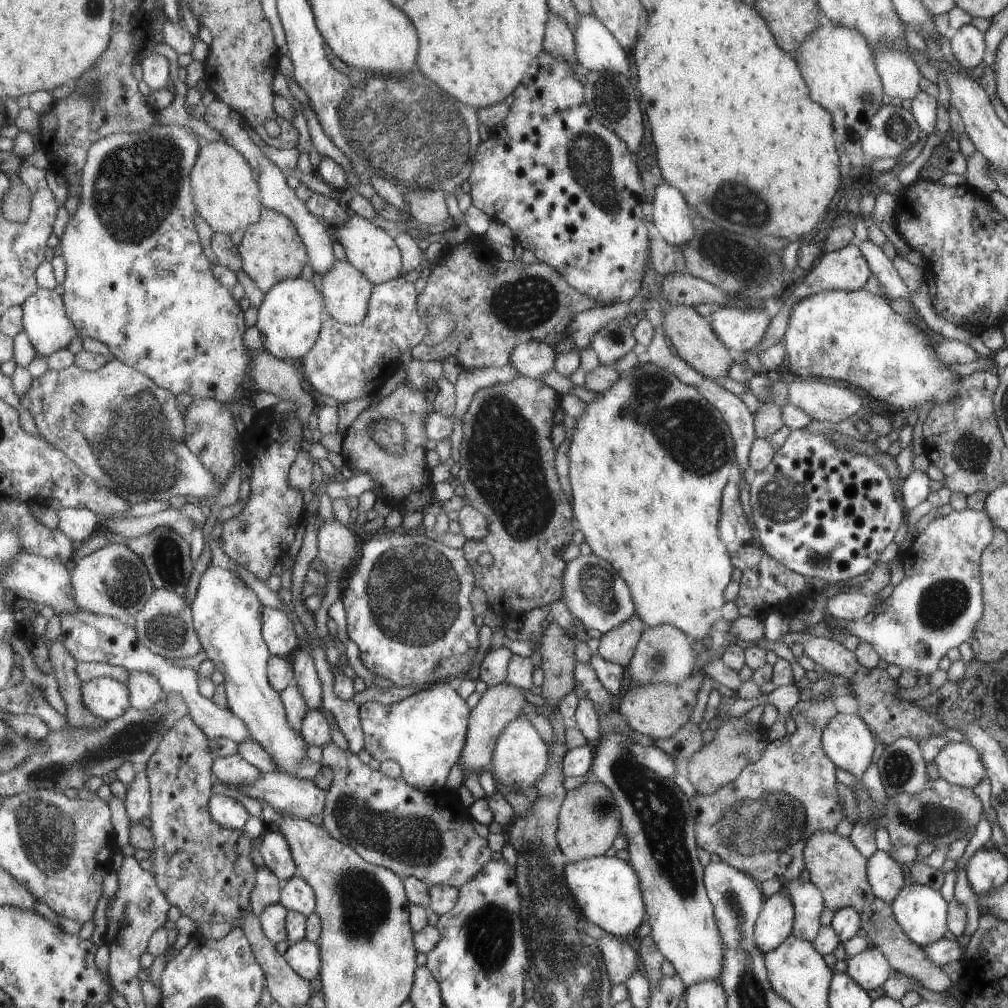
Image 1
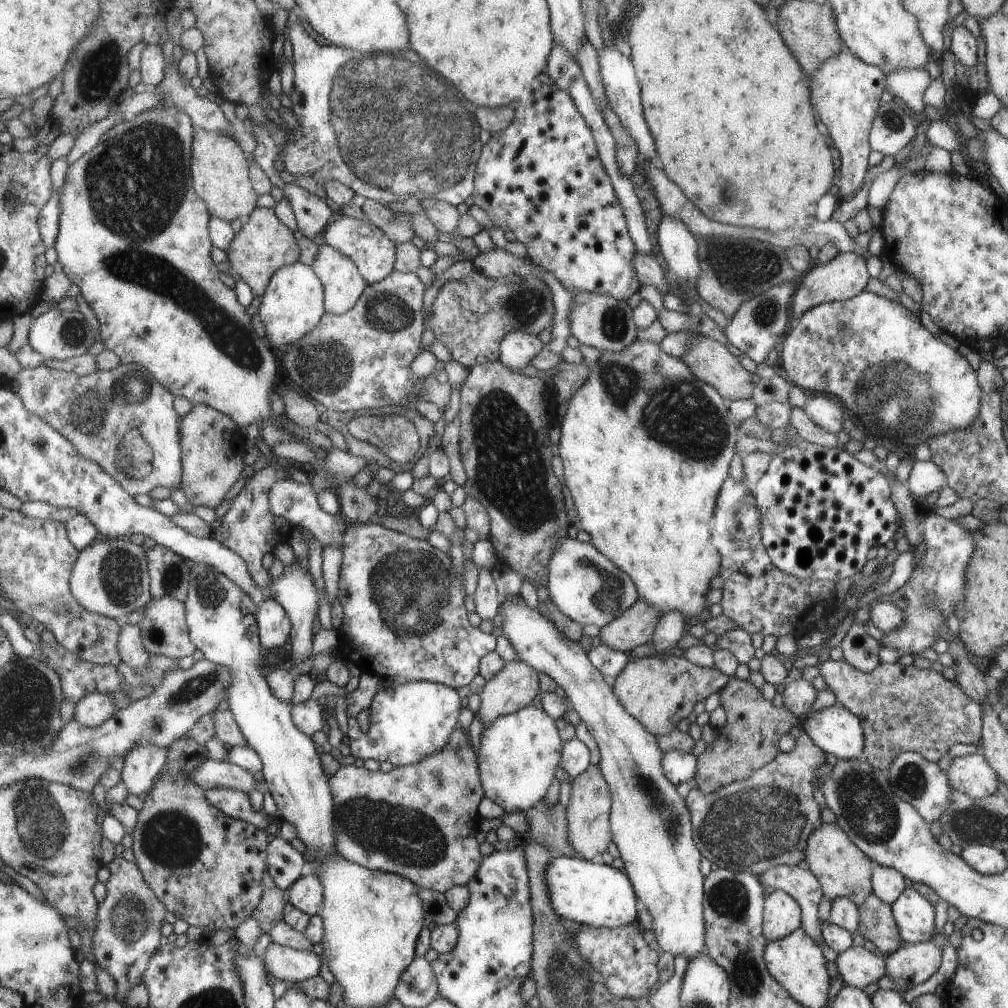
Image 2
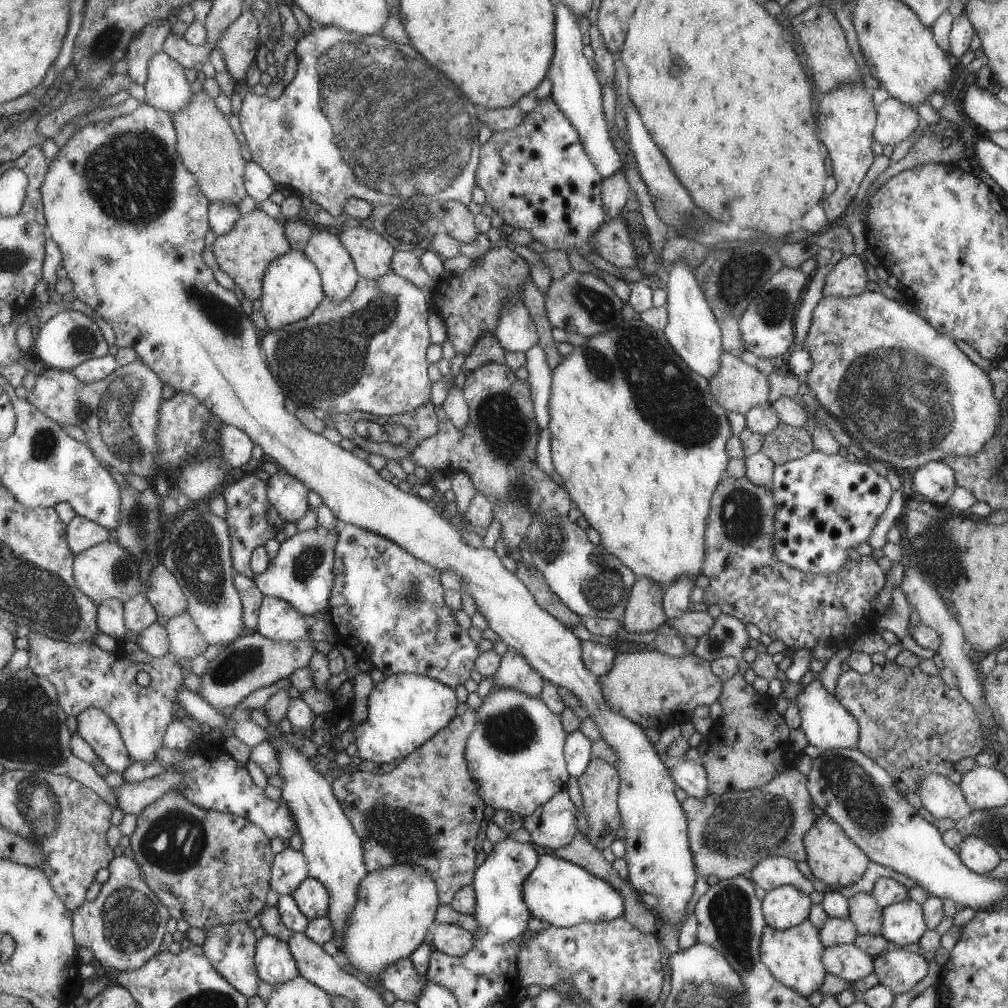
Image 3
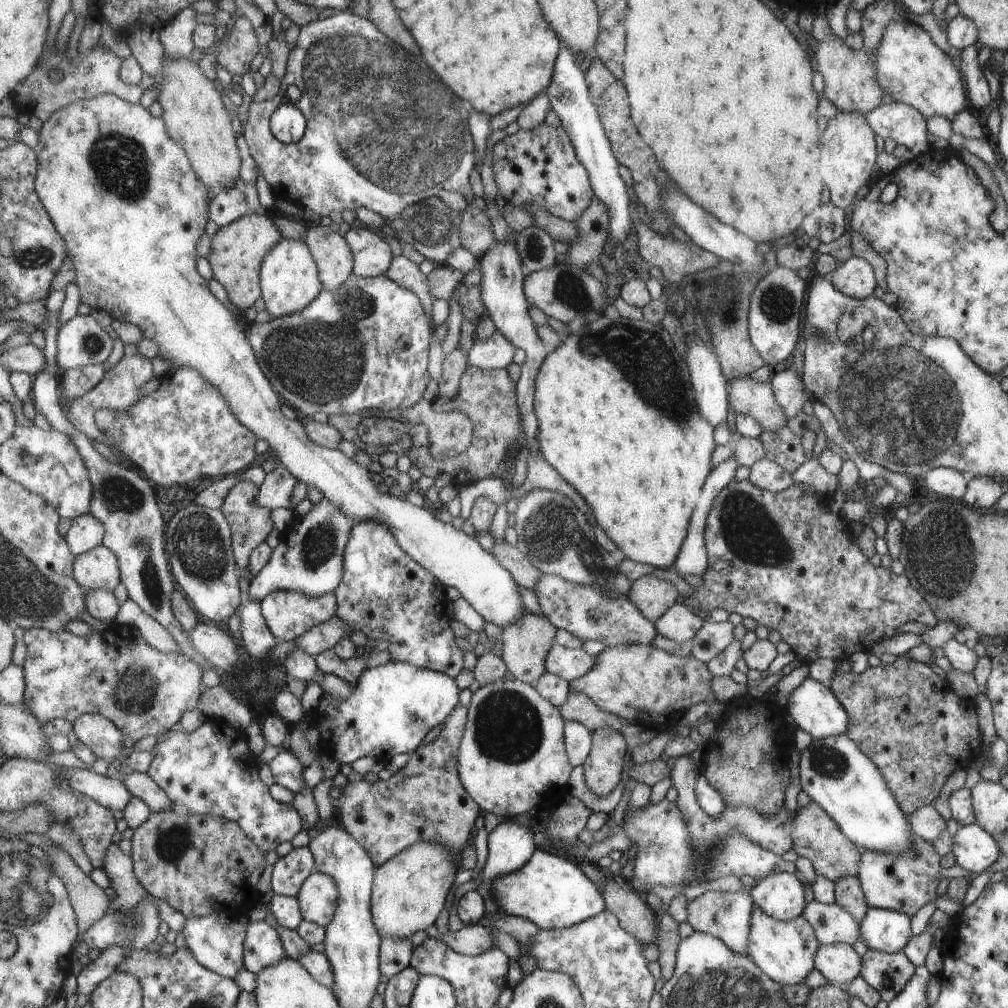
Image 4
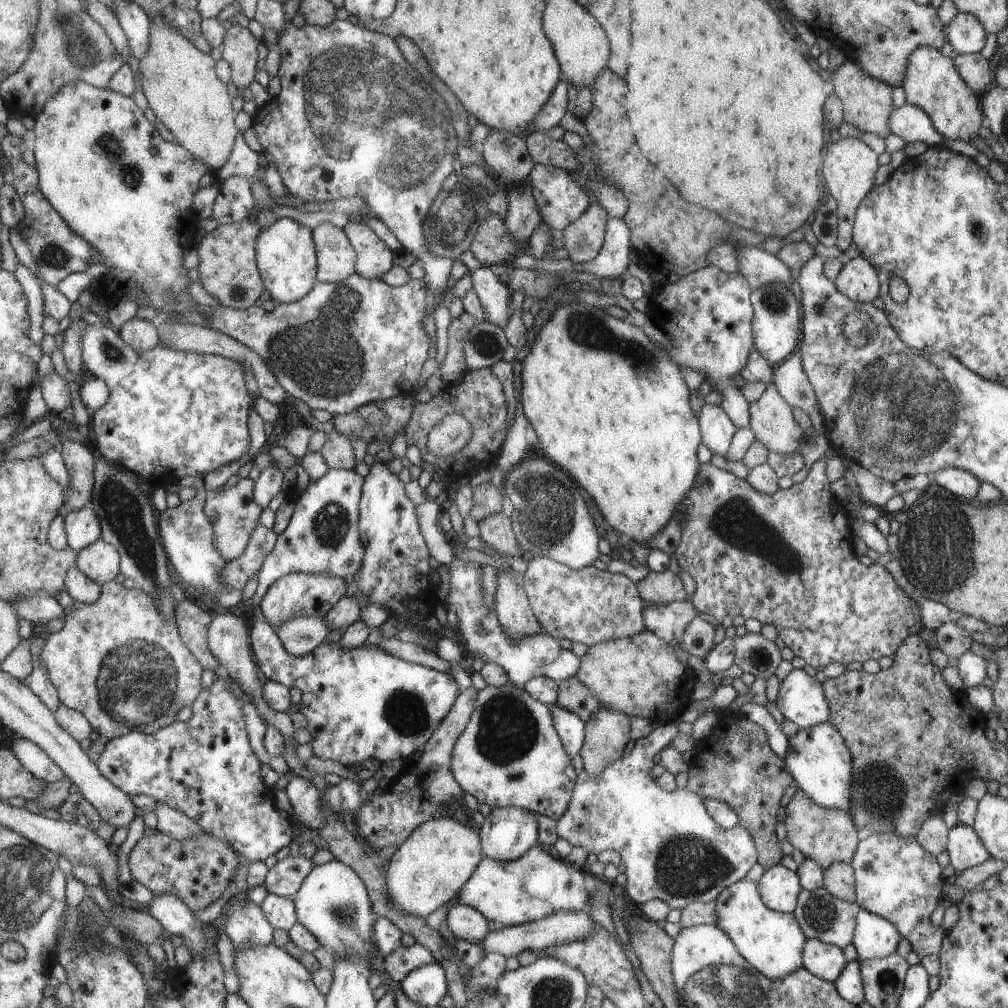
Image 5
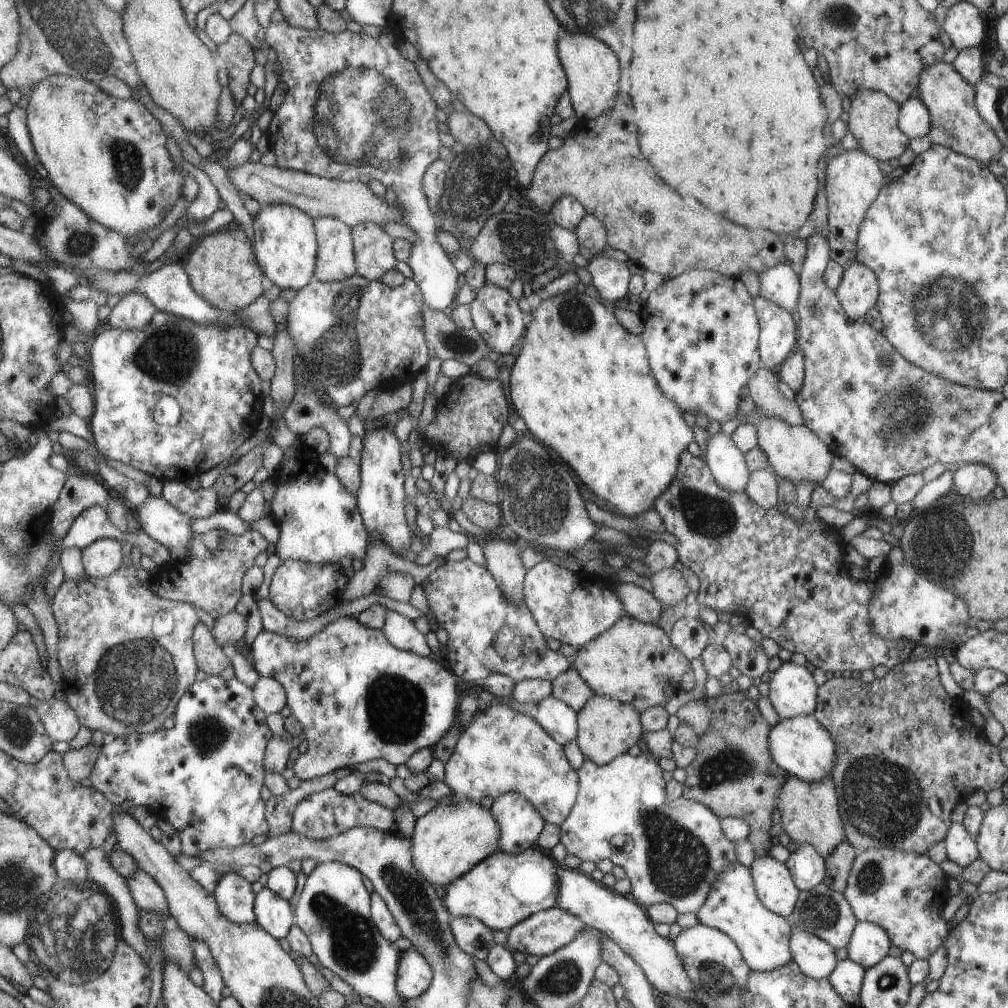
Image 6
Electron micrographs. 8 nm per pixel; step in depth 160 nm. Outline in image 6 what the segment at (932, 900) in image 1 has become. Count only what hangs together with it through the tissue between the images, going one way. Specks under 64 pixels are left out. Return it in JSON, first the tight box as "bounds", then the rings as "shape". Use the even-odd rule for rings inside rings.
{"bounds":[846,921,890,969],"shape":[[[858,921],[846,946],[846,958],[864,969],[873,967],[887,955],[889,945],[890,937],[879,925]]]}

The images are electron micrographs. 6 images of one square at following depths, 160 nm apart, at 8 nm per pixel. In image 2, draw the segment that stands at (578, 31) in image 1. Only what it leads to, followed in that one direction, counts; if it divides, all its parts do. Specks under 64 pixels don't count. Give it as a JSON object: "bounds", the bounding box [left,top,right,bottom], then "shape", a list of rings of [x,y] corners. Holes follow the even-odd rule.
{"bounds":[597,44,657,162],"shape":[[[603,44],[599,56],[597,56],[597,64],[601,84],[603,84],[603,90],[605,90],[604,94],[609,98],[611,110],[619,116],[621,126],[635,138],[637,148],[639,148],[638,157],[641,160],[647,158],[647,160],[657,162],[653,138],[643,119],[642,107],[640,106],[640,88],[629,56],[624,56],[617,51],[613,44],[610,47]]]}

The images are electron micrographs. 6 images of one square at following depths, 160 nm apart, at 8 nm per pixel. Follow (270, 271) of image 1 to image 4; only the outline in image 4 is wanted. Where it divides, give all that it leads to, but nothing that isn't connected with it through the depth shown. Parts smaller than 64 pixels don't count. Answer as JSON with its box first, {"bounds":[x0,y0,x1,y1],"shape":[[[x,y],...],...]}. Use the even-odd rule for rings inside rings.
{"bounds":[207,211,283,310],"shape":[[[259,211],[220,227],[211,239],[211,250],[207,259],[213,270],[213,278],[225,288],[229,300],[240,310],[251,308],[262,298],[263,289],[259,284],[262,262],[283,237],[276,222]]]}

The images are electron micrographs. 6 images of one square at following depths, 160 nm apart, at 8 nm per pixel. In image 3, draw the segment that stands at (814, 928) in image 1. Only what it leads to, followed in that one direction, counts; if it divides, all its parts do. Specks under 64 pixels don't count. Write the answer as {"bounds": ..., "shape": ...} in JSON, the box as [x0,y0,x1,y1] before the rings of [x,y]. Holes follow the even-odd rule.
{"bounds":[743,856,813,895],"shape":[[[766,856],[743,876],[755,883],[762,893],[781,885],[791,885],[809,895],[813,891],[811,881],[803,877],[795,864],[795,861],[787,857]]]}

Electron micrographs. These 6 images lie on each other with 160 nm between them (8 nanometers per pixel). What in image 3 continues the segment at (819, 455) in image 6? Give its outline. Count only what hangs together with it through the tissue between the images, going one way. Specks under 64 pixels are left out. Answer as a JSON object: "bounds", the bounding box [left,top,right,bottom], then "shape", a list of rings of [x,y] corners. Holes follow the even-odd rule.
{"bounds":[709,350,770,415],"shape":[[[722,350],[718,369],[709,383],[714,399],[727,412],[744,415],[750,408],[770,403],[768,378],[727,351]]]}

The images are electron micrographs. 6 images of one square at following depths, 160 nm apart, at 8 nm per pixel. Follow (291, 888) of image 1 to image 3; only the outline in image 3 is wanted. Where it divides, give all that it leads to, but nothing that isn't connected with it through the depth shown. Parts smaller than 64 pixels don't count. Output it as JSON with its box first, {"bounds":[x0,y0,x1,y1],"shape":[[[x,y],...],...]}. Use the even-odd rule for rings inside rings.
{"bounds":[292,877,330,920],"shape":[[[307,877],[292,894],[310,920],[327,917],[330,911],[330,892],[319,879]]]}

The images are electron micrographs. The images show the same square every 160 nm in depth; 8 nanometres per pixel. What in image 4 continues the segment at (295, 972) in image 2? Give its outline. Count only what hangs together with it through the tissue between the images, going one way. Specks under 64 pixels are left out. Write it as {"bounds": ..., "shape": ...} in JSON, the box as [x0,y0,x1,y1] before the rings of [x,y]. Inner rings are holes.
{"bounds":[245,919,287,975],"shape":[[[264,919],[250,923],[245,946],[245,968],[255,975],[287,958],[278,929],[273,928]]]}

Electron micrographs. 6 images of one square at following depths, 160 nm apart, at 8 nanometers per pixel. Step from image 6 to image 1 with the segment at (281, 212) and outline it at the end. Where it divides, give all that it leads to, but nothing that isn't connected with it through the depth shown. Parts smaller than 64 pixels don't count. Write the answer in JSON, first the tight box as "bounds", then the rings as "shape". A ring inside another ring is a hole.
{"bounds":[255,275,326,363],"shape":[[[299,275],[282,280],[266,293],[255,325],[264,336],[263,348],[277,358],[300,363],[317,344],[326,316],[322,289]]]}

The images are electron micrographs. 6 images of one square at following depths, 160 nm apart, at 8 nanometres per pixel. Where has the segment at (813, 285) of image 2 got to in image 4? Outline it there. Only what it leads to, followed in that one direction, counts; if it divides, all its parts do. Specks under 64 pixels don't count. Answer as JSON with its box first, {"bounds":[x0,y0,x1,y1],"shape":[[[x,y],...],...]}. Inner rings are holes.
{"bounds":[831,256,875,299],"shape":[[[851,256],[831,273],[831,284],[848,297],[864,299],[871,297],[871,292],[875,290],[873,270],[862,258]]]}

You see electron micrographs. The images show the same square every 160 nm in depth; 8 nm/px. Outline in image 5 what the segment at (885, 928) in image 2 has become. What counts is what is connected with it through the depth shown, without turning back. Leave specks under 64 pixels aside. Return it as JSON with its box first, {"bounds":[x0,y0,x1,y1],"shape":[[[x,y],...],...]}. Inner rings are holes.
{"bounds":[822,861,854,903],"shape":[[[835,861],[822,871],[822,886],[833,897],[853,903],[854,872],[846,862]]]}

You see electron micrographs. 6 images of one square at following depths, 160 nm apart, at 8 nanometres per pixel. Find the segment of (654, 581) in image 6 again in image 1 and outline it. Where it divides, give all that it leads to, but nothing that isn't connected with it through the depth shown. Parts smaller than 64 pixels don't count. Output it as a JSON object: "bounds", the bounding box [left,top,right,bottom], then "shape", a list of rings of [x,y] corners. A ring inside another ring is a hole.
{"bounds":[596,615,647,668],"shape":[[[631,615],[625,623],[611,631],[604,632],[599,640],[596,653],[606,661],[621,665],[625,668],[634,655],[639,637],[647,626],[642,624],[640,618]]]}

